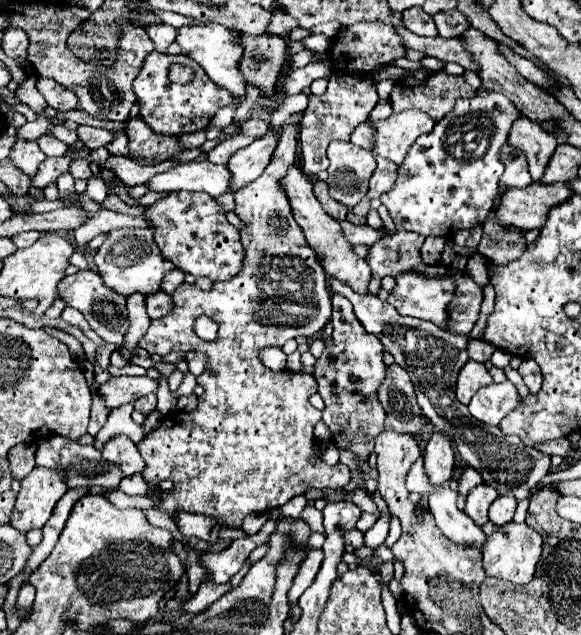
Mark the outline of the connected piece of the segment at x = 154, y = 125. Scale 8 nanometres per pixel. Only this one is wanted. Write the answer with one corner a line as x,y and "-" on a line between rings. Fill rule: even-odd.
156,50
146,56
144,66
134,80
134,92
142,104
140,116
146,120
146,124
150,124
150,128
154,132
168,134
168,136
182,136
182,134
206,130
208,122
214,118
218,108
236,102
236,96
230,94
228,90
224,90
222,86
216,86
216,82
212,82
208,78
208,74
204,70
200,70
200,64
194,62
192,58
188,58
184,54
178,54
178,56
160,54
-
172,62
182,62
182,64
190,66
196,72
194,80
190,84
172,84
168,80
168,68

